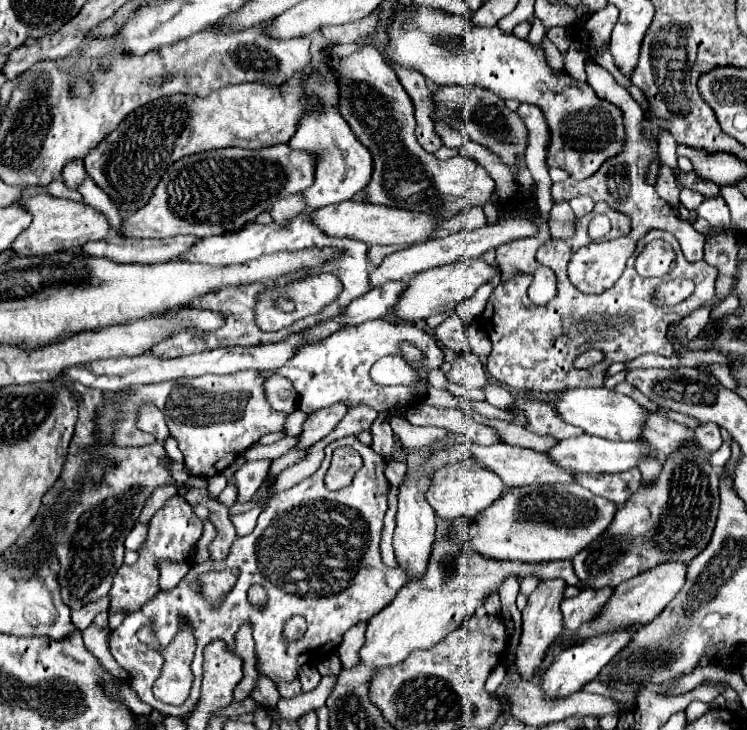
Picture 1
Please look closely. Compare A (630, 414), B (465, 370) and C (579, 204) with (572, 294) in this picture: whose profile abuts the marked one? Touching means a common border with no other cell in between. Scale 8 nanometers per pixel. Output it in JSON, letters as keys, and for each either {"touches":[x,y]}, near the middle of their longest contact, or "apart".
{"A":{"touches":[583,386]},"B":{"touches":[485,370]},"C":{"touches":[588,213]}}

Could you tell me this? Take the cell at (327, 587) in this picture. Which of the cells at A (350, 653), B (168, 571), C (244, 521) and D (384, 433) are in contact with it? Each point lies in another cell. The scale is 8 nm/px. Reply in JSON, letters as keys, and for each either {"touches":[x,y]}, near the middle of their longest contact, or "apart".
{"A":{"touches":[347,631]},"B":{"touches":[180,581]},"C":{"touches":[253,528]},"D":{"touches":[378,453]}}

